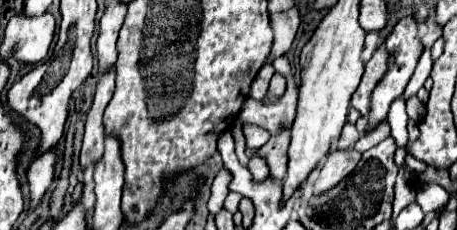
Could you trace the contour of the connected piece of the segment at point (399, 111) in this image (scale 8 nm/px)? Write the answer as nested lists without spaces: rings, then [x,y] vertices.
[[[399,95],[399,99],[391,103],[387,121],[391,125],[391,137],[395,139],[397,147],[405,147],[409,141],[409,135],[407,135],[407,113],[405,113],[405,97],[403,95]]]

